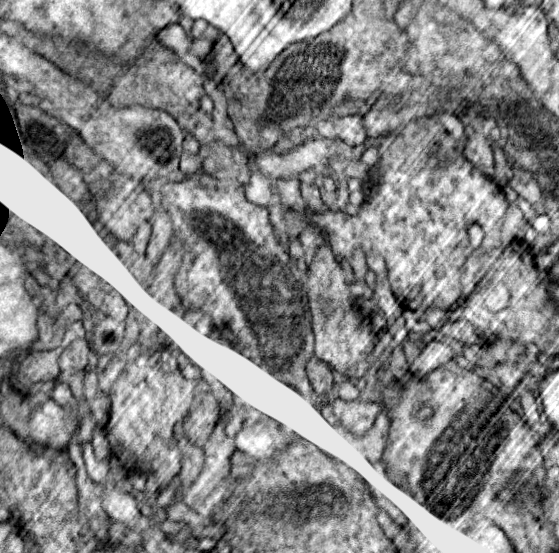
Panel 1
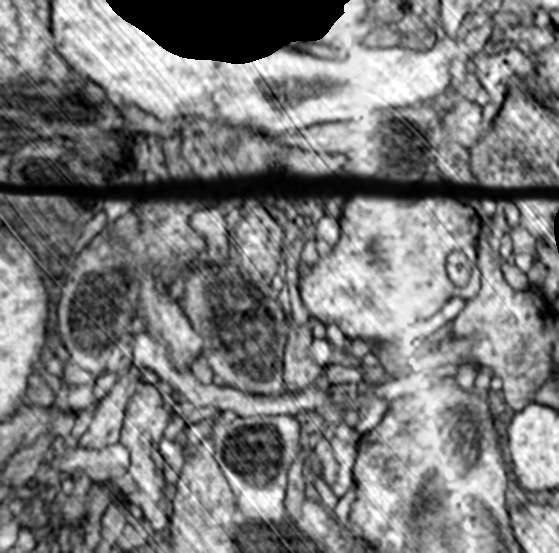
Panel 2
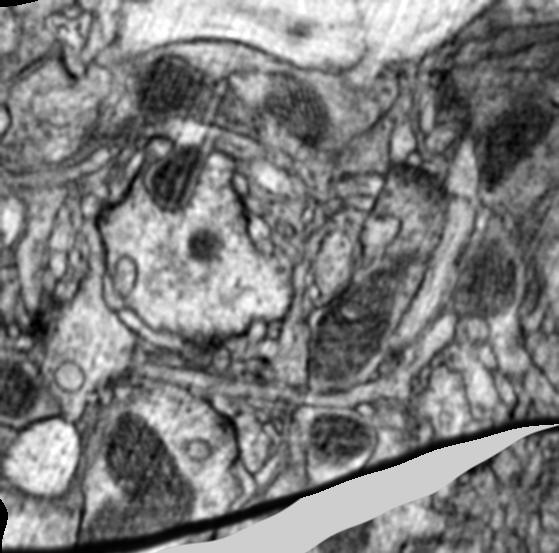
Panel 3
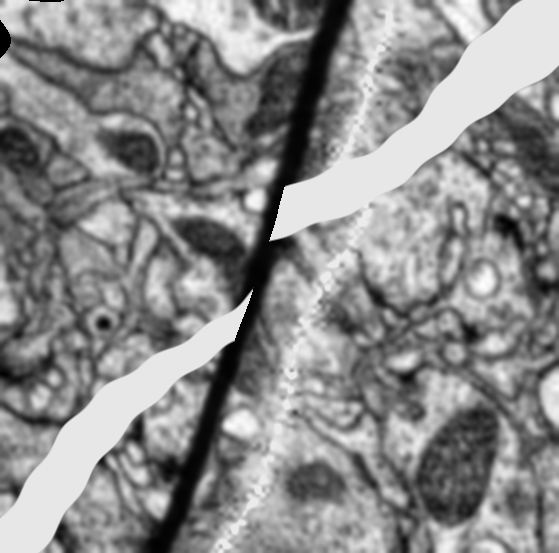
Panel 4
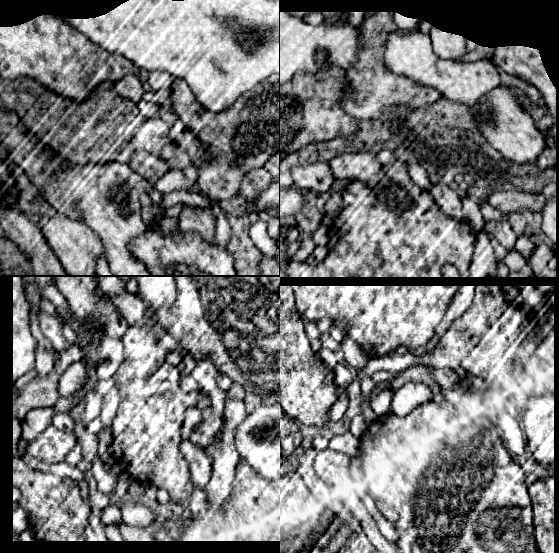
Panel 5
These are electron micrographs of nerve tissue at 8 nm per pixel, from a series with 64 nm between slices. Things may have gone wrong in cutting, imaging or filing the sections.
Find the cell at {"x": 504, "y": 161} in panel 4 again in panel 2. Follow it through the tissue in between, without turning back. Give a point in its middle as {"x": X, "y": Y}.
{"x": 522, "y": 242}

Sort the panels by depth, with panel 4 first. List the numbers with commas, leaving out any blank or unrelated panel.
4, 1, 5, 3, 2

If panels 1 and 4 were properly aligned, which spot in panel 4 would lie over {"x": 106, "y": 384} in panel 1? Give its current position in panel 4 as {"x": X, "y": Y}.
{"x": 103, "y": 369}

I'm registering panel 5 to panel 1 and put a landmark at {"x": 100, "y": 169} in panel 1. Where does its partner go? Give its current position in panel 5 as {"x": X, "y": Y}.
{"x": 61, "y": 224}

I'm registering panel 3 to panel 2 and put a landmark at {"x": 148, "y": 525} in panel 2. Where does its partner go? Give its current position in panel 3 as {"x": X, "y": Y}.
{"x": 452, "y": 493}

